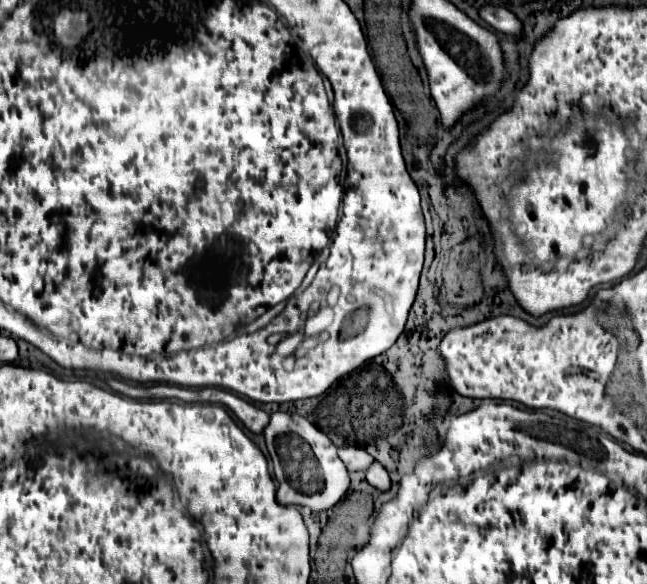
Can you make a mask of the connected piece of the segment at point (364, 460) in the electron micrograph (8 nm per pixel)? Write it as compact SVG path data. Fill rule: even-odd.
M339 448L339 458L345 462L349 472L365 472L375 460L363 448Z

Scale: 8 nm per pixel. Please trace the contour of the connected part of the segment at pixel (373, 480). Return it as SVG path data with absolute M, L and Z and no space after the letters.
M375 462L375 464L365 472L365 478L367 478L367 482L369 482L371 486L375 486L375 488L381 490L381 492L385 492L385 490L391 488L391 478L389 478L387 470L385 470L379 462Z

